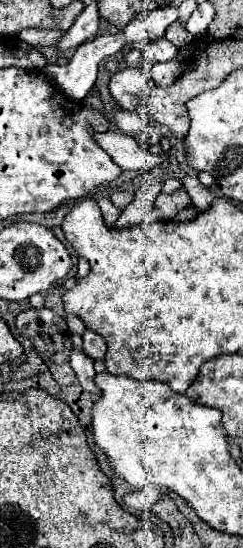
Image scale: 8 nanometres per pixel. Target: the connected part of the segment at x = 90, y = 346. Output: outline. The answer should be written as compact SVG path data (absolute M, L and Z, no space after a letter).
M85 330L85 334L83 334L83 352L93 360L105 360L105 352L107 352L105 340L99 334L95 334L91 330Z

